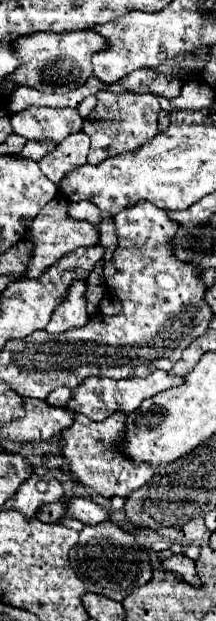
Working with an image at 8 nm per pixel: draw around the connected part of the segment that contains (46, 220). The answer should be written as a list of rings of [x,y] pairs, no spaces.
[[[56,198],[52,200],[52,204],[46,204],[42,208],[42,212],[36,216],[36,220],[32,220],[30,228],[28,228],[28,238],[34,240],[34,256],[28,264],[28,278],[38,278],[42,276],[50,266],[54,266],[62,256],[74,252],[76,248],[88,248],[88,246],[96,246],[100,240],[100,230],[96,226],[92,226],[86,220],[74,220],[68,216],[68,202],[64,198]]]

